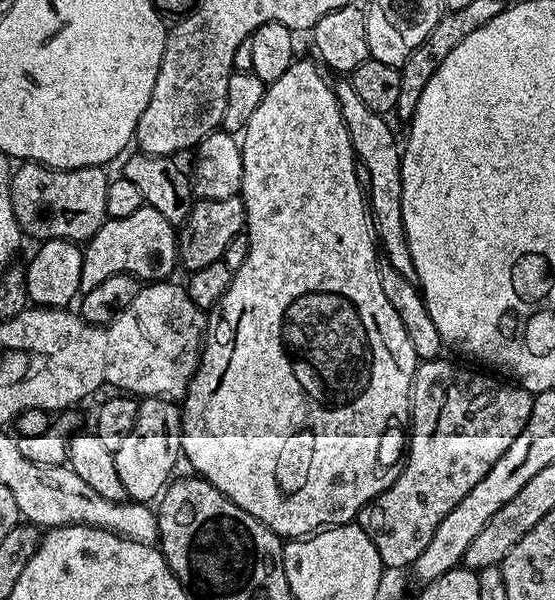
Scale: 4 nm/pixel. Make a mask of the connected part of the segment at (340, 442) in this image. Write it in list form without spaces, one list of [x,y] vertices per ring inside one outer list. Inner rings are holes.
[[[295,59],[294,64],[288,66],[288,70],[284,70],[284,78],[276,78],[276,82],[268,85],[264,98],[260,98],[260,106],[256,106],[256,111],[253,112],[252,118],[248,118],[246,127],[241,133],[243,180],[240,195],[246,207],[246,226],[244,231],[248,238],[248,258],[245,259],[244,266],[240,266],[240,270],[236,270],[231,275],[230,285],[225,294],[214,303],[213,308],[209,309],[206,316],[206,330],[198,369],[194,371],[194,376],[190,379],[190,384],[186,387],[185,397],[180,404],[182,409],[182,456],[185,463],[187,460],[194,467],[191,469],[197,475],[208,481],[216,490],[220,490],[229,500],[236,502],[236,506],[240,506],[248,514],[252,514],[252,518],[256,518],[261,524],[273,530],[277,536],[283,538],[305,538],[324,528],[351,523],[371,500],[376,499],[388,486],[392,486],[392,482],[396,482],[399,474],[400,457],[408,444],[411,409],[410,393],[414,387],[414,375],[420,363],[416,350],[412,350],[412,342],[408,338],[408,330],[404,330],[404,322],[400,322],[400,314],[396,314],[396,310],[392,310],[392,302],[388,302],[388,298],[384,298],[384,286],[380,286],[380,274],[378,273],[380,252],[376,247],[376,237],[372,231],[372,220],[368,215],[368,200],[364,195],[363,185],[360,183],[360,168],[356,163],[354,147],[348,138],[348,130],[344,126],[344,118],[340,114],[338,99],[334,93],[331,81],[328,82],[322,77],[323,69],[313,59],[311,60]]]

